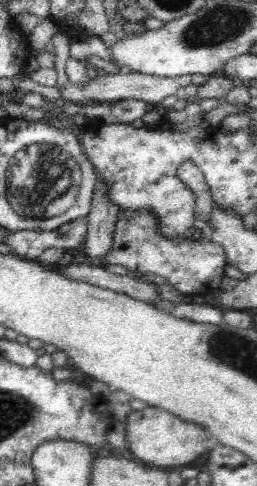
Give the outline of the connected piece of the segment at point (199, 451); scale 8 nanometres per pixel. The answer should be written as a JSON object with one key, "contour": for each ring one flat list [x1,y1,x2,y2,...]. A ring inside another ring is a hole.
{"contour":[[148,406,134,410,125,419,127,455,147,466,156,468,182,467,208,452,208,437,200,424,184,421,166,410]]}

